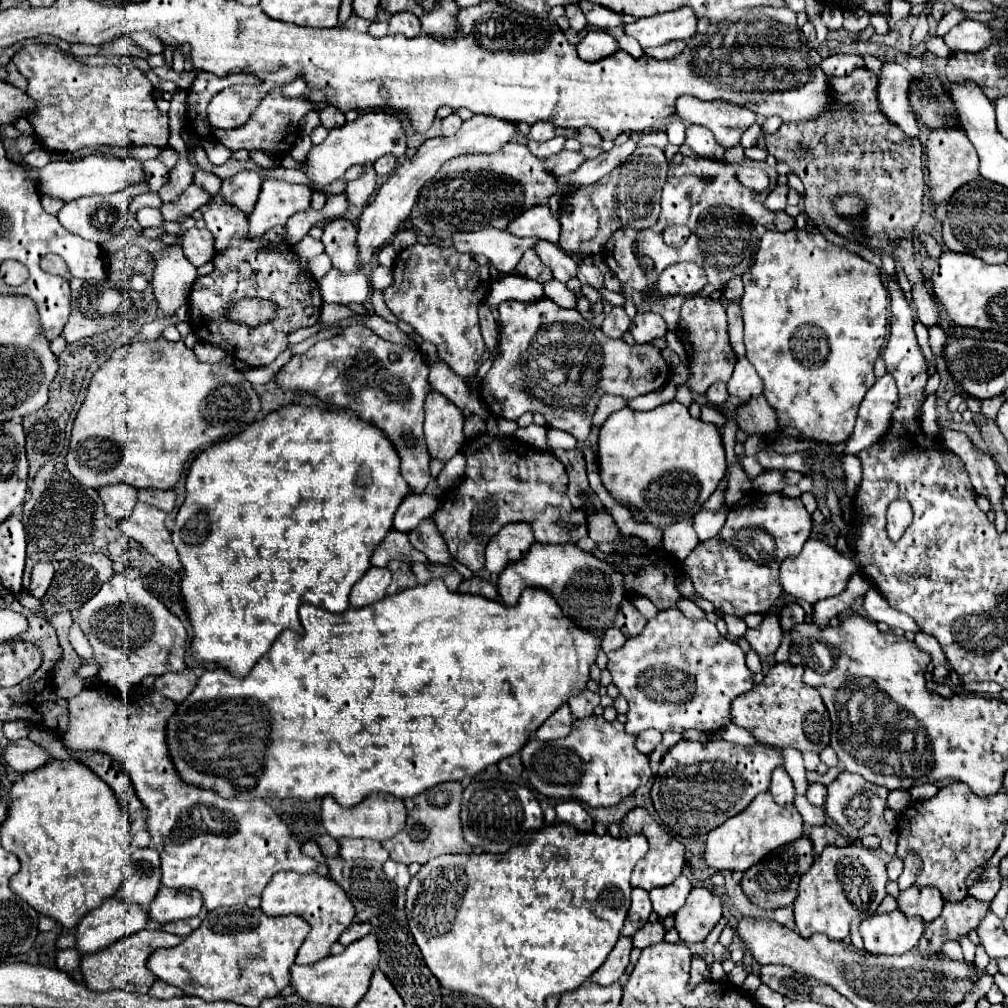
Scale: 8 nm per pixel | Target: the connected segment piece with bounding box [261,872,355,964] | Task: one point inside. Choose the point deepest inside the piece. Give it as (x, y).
(320, 901)

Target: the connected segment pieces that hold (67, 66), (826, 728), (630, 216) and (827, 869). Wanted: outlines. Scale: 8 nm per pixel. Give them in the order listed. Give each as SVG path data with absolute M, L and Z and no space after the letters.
M27 44L21 52L17 52L11 60L17 70L29 80L27 94L33 98L35 108L27 114L35 136L39 136L41 144L49 152L67 154L93 146L111 146L111 148L129 148L155 144L165 146L169 140L169 116L155 106L153 84L149 78L133 64L127 64L127 72L119 66L85 66L77 56L63 52L51 44Z
M791 662L775 664L761 684L755 684L747 694L735 698L731 722L749 730L757 742L775 748L791 746L801 752L821 752L829 746L831 720L827 708L819 692L803 682L803 666L793 666Z
M639 146L631 158L627 158L621 166L617 166L611 174L601 178L591 186L583 186L575 190L575 194L567 194L561 208L561 238L559 248L567 254L589 256L603 250L609 242L611 234L621 226L631 228L649 228L657 222L659 216L659 200L661 188L665 184L667 174L667 158L661 148L655 146Z
M827 846L799 882L799 896L793 904L797 932L801 936L821 932L831 940L845 940L855 918L869 918L875 914L885 898L885 884L887 870L883 858L861 846Z

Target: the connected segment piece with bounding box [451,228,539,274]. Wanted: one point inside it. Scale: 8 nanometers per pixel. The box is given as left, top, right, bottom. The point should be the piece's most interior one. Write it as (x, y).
(503, 250)

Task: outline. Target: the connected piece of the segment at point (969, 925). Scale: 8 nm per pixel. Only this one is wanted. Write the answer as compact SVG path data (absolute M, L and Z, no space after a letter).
M971 896L961 902L945 902L941 916L925 926L925 934L919 940L921 956L943 954L941 948L945 942L959 942L959 938L969 936L969 932L975 930L977 922L987 914L987 910L987 902L979 902Z

